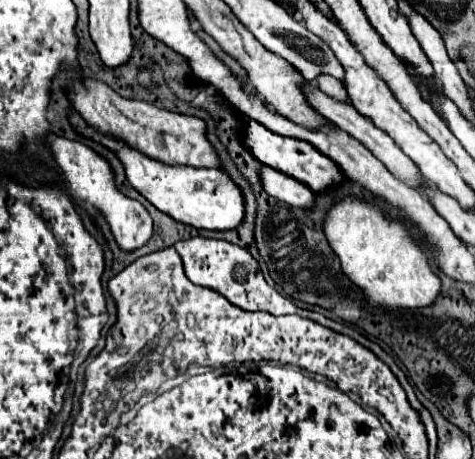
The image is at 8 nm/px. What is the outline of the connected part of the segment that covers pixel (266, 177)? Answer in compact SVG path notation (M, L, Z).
M267 165L261 167L261 181L269 195L273 195L275 199L287 205L293 205L299 209L313 209L315 205L315 195L313 191L309 191L309 187L305 187L303 183L299 183L297 179L285 173L279 173L273 167L267 167Z

